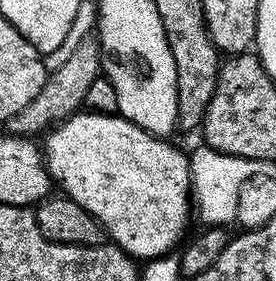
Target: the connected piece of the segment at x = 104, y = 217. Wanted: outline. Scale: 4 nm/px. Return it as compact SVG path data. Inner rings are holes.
M79 111L73 113L68 120L64 120L57 124L55 128L47 134L48 149L46 145L46 164L49 173L58 182L63 192L70 199L74 199L74 203L78 203L78 207L82 207L86 211L90 211L90 215L94 215L94 219L98 219L98 223L104 228L105 234L110 238L111 244L117 245L119 249L123 249L129 257L133 259L151 259L157 257L164 257L171 254L185 240L184 232L188 229L188 205L190 209L190 198L193 196L194 190L192 187L192 166L190 164L190 157L187 152L183 153L180 149L175 149L171 145L171 140L161 139L152 136L142 127L138 127L132 121L119 115L111 113L90 113L87 111Z

